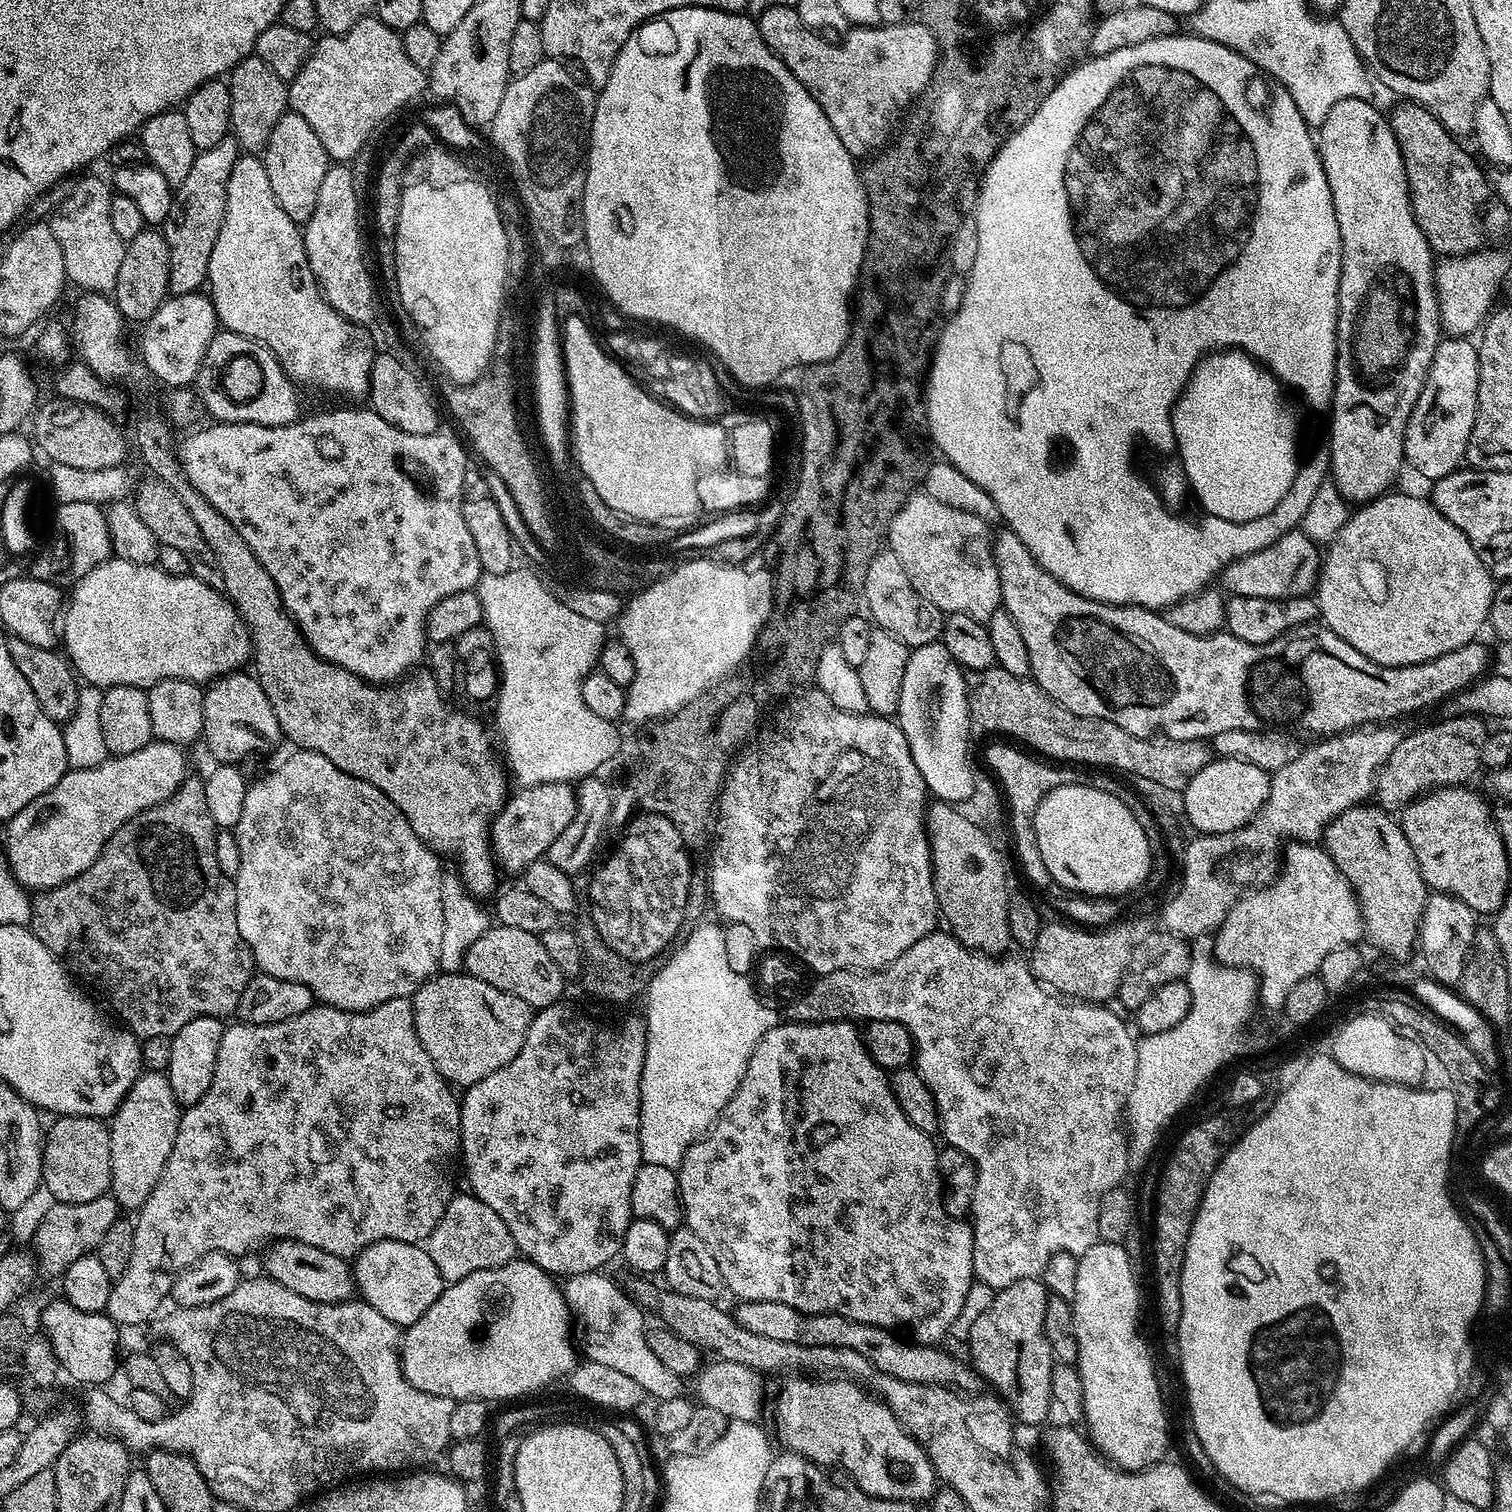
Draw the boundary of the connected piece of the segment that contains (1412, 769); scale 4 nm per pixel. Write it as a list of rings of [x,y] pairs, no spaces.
[[[1459,714],[1449,715],[1449,720],[1440,720],[1437,724],[1428,724],[1425,728],[1420,728],[1417,732],[1412,732],[1405,735],[1398,742],[1398,746],[1394,750],[1394,754],[1390,754],[1390,758],[1385,764],[1380,767],[1380,773],[1376,776],[1376,787],[1374,789],[1374,800],[1379,807],[1385,810],[1393,810],[1392,808],[1397,808],[1397,810],[1403,810],[1408,807],[1409,804],[1412,803],[1413,800],[1416,799],[1417,796],[1422,796],[1426,792],[1431,792],[1437,788],[1451,788],[1453,786],[1464,786],[1469,783],[1468,779],[1471,778],[1472,775],[1475,774],[1476,771],[1481,771],[1482,765],[1480,759],[1482,758],[1482,746],[1486,742],[1486,738],[1488,737],[1490,728],[1489,725],[1486,726],[1484,724],[1485,721],[1481,719],[1479,716],[1462,716]]]

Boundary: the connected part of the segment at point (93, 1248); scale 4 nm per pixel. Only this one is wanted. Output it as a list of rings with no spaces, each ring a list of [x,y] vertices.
[[[110,1194],[94,1198],[94,1202],[53,1203],[51,1207],[45,1210],[44,1217],[36,1228],[34,1252],[38,1257],[39,1271],[49,1272],[56,1277],[67,1270],[70,1262],[78,1262],[78,1258],[93,1255],[99,1249],[102,1238],[106,1238],[106,1230],[114,1226],[122,1212],[120,1205]]]

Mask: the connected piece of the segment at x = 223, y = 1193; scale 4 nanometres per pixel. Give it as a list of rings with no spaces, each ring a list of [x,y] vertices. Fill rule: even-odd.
[[[399,996],[390,1002],[380,1004],[376,1008],[370,1008],[367,1012],[347,1012],[341,1008],[329,1008],[327,1006],[313,1006],[310,1010],[306,1010],[306,1014],[298,1014],[298,1018],[287,1020],[286,1022],[274,1022],[273,1024],[245,1024],[243,1022],[229,1023],[222,1034],[222,1042],[218,1042],[218,1062],[214,1066],[214,1082],[210,1082],[210,1090],[206,1090],[206,1094],[202,1094],[202,1098],[198,1102],[187,1105],[181,1111],[180,1125],[178,1126],[178,1134],[174,1138],[174,1150],[170,1150],[170,1158],[166,1158],[166,1170],[162,1170],[162,1178],[158,1178],[158,1186],[154,1186],[154,1190],[150,1194],[150,1198],[146,1198],[144,1205],[135,1213],[134,1223],[134,1254],[130,1254],[130,1266],[126,1266],[126,1271],[112,1281],[112,1289],[110,1290],[110,1302],[106,1309],[106,1315],[110,1317],[117,1326],[124,1324],[144,1324],[166,1301],[171,1297],[174,1282],[181,1274],[187,1270],[191,1264],[198,1262],[198,1258],[202,1258],[211,1252],[225,1252],[233,1258],[241,1258],[247,1252],[252,1252],[255,1248],[263,1249],[265,1246],[278,1240],[297,1240],[298,1242],[306,1242],[310,1246],[318,1246],[318,1250],[326,1250],[335,1256],[345,1258],[354,1258],[363,1248],[370,1246],[374,1242],[382,1242],[383,1240],[393,1240],[394,1242],[406,1242],[423,1245],[427,1241],[428,1235],[434,1230],[434,1226],[438,1226],[438,1222],[442,1218],[442,1214],[446,1210],[446,1206],[452,1201],[454,1189],[452,1189],[452,1180],[448,1176],[444,1176],[444,1172],[440,1169],[440,1164],[444,1164],[452,1155],[460,1152],[460,1100],[454,1091],[453,1085],[445,1082],[440,1077],[440,1071],[434,1066],[434,1062],[430,1058],[430,1054],[426,1054],[426,1050],[422,1046],[422,1042],[416,1033],[414,1026],[414,1010],[412,1009],[412,1001],[409,997]]]

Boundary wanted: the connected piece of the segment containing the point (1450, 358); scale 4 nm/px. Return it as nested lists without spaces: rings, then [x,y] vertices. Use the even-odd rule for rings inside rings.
[[[1448,336],[1441,339],[1434,350],[1434,362],[1430,362],[1430,370],[1422,386],[1422,394],[1418,394],[1418,402],[1408,419],[1404,435],[1404,459],[1409,469],[1412,467],[1418,475],[1425,476],[1428,482],[1441,480],[1446,474],[1456,471],[1464,460],[1464,451],[1470,442],[1470,430],[1474,430],[1474,418],[1478,410],[1478,354],[1476,350],[1477,345],[1471,339],[1462,336]]]

